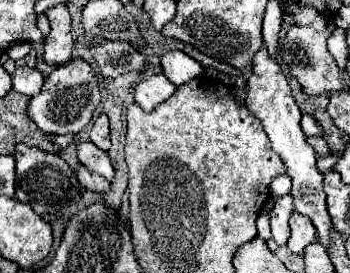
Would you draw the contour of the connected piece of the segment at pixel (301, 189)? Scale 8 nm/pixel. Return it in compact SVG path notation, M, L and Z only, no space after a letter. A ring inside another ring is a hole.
M262 47L256 57L254 57L254 65L252 65L252 75L246 83L246 107L262 121L270 141L272 141L272 149L282 157L288 175L292 179L292 197L294 197L294 205L296 211L300 215L306 215L318 233L318 241L326 247L326 251L330 249L330 233L332 233L332 221L330 215L326 211L326 195L322 191L322 173L316 167L316 153L314 149L306 143L306 135L300 129L300 109L292 97L292 89L280 69L278 63L270 61L266 49Z

